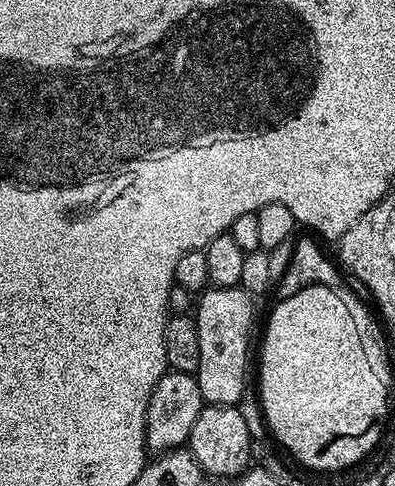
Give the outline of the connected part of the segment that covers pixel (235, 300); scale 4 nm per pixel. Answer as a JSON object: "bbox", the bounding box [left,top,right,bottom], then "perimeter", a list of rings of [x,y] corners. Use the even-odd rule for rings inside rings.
{"bbox":[195,286,254,405],"perimeter":[[[238,286],[234,288],[210,287],[200,293],[195,304],[199,364],[197,385],[206,405],[240,405],[245,392],[245,371],[249,368],[249,331],[253,328],[254,297]]]}

